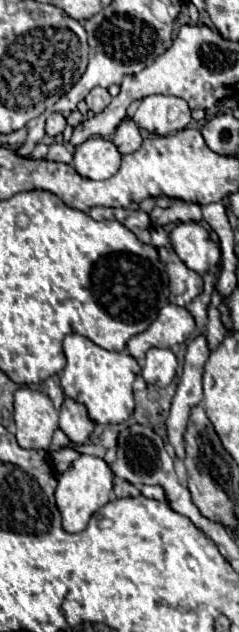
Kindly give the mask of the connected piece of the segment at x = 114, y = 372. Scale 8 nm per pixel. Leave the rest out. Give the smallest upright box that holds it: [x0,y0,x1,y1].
[61,334,141,424]

